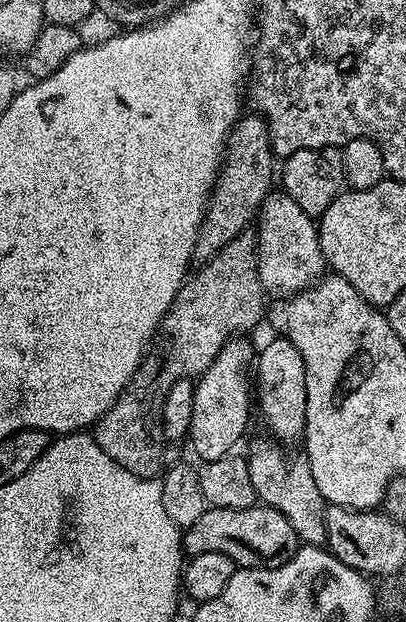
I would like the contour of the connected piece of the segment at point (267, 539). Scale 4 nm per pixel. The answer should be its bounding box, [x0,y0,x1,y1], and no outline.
[182,506,300,568]

